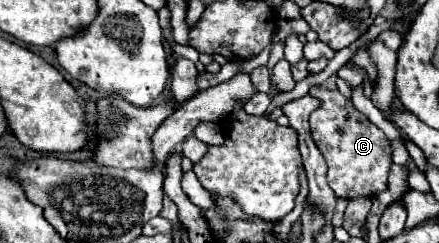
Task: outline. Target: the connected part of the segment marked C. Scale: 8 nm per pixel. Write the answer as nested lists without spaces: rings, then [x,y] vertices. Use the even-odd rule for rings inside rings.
[[[322,86],[310,88],[310,96],[322,104],[310,116],[312,140],[326,158],[330,188],[338,198],[374,198],[388,188],[388,172],[392,166],[392,146],[382,130],[378,130],[368,116],[358,112],[350,98],[344,98],[338,90],[326,90]]]

